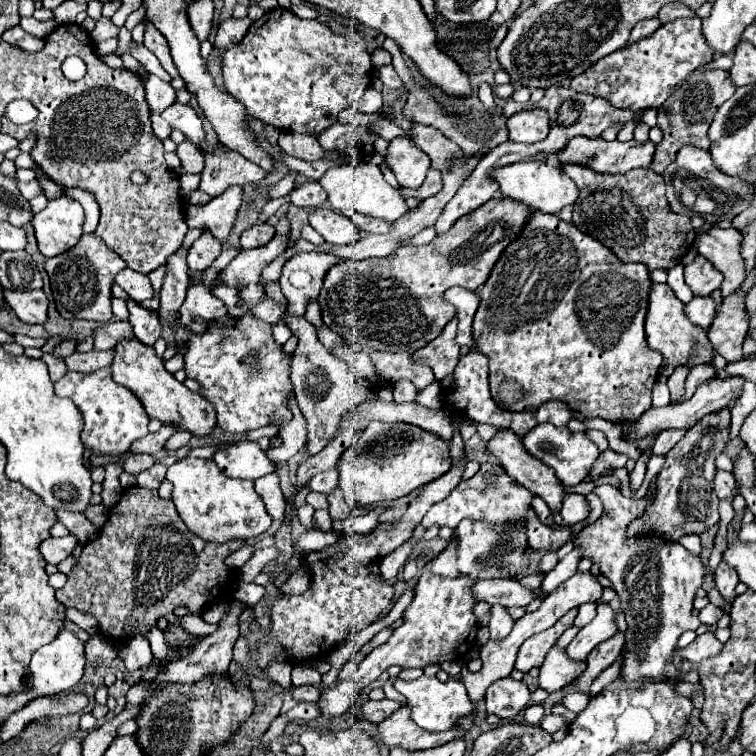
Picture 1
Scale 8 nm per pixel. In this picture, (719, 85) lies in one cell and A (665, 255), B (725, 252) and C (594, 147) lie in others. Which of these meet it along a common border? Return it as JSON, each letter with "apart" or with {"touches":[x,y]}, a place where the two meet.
{"A":{"touches":[654,171]},"B":"apart","C":{"touches":[653,155]}}

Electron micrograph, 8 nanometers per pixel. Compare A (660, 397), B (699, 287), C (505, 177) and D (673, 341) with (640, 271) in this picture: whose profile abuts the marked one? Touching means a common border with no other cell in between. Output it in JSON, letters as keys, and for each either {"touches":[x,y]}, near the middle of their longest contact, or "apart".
{"A":{"touches":[651,392]},"B":"apart","C":{"touches":[545,212]},"D":{"touches":[645,333]}}

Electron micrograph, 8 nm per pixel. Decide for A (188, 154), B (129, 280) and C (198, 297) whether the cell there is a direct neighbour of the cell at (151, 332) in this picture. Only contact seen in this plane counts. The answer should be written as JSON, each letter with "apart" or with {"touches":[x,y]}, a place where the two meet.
{"A":"apart","B":{"touches":[126,292]},"C":"apart"}

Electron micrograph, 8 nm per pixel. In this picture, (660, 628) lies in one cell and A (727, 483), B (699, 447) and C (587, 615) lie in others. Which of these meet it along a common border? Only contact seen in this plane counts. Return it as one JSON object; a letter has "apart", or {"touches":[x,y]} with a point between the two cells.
{"A":"apart","B":{"touches":[641,515]},"C":"apart"}

